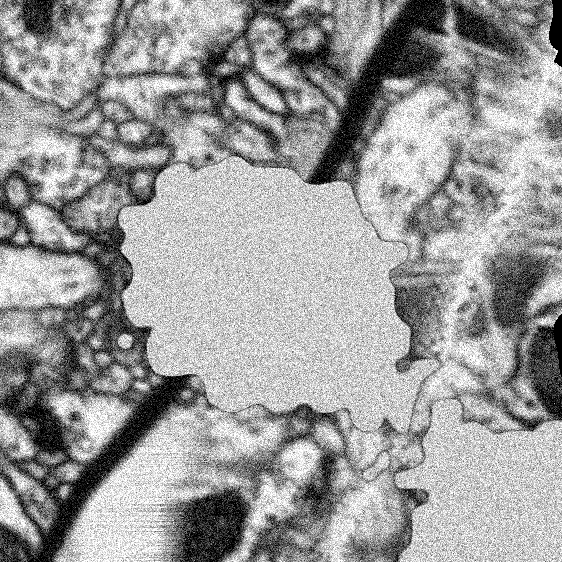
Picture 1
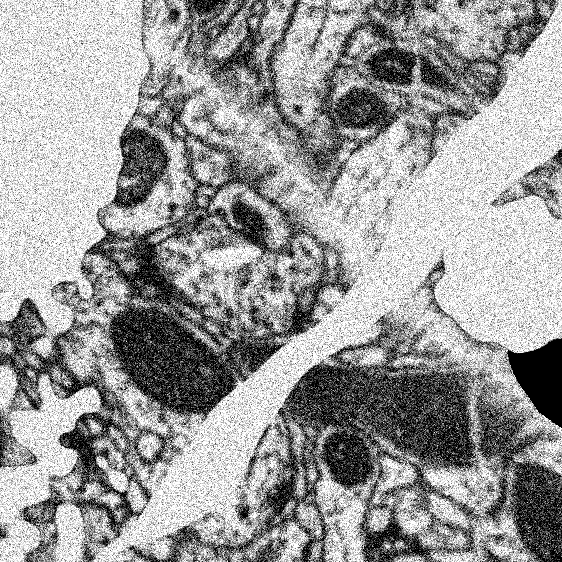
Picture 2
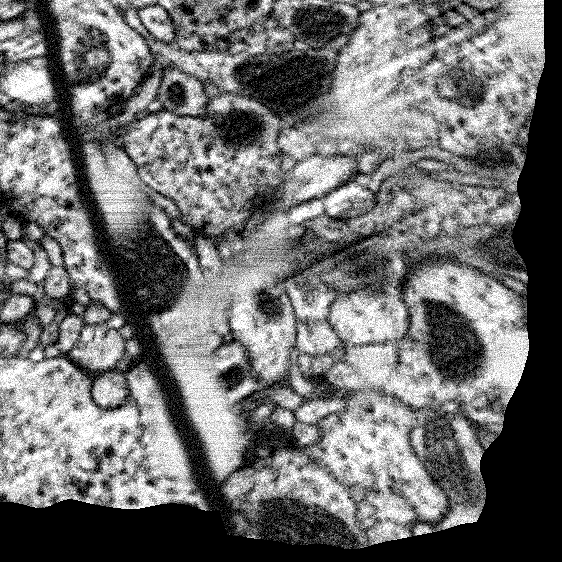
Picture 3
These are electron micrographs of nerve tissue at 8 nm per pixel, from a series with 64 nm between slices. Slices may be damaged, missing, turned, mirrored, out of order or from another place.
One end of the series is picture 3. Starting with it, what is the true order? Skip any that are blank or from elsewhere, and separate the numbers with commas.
3, 2, 1

